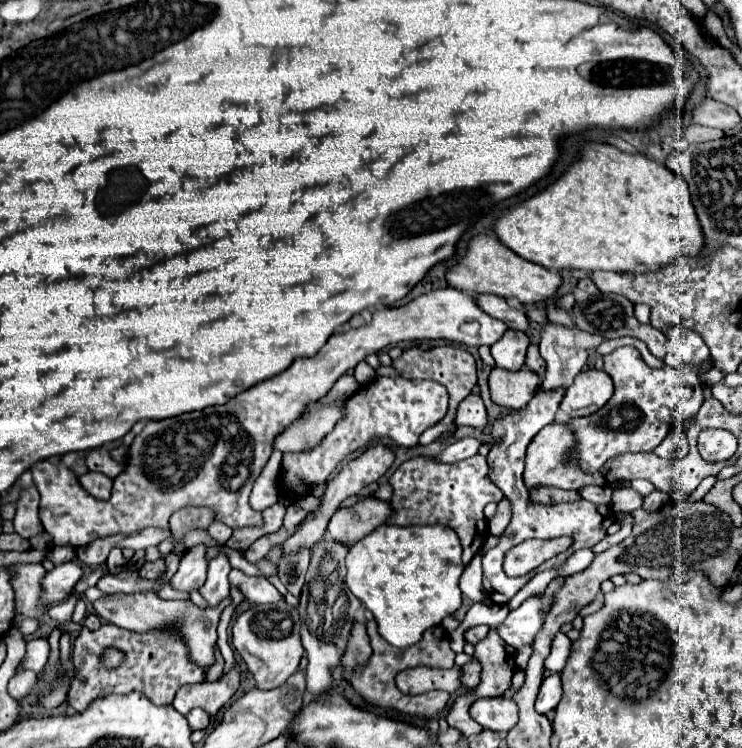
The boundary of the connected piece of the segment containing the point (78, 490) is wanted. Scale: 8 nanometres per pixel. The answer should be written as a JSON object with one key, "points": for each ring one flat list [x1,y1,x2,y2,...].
{"points":[[445,288,445,290,431,290,403,306,397,308,381,308,373,312,373,320,361,328,351,328,347,332,337,332,333,334,327,344,311,358,297,358,293,360,291,368,283,370,281,374,259,382,257,386,237,394,233,400,229,400,223,406,209,406,199,412,189,412,181,414,177,418,165,418,165,420,151,420,145,424,143,432,135,436,131,448,129,448,129,458,127,458,127,468,113,480,113,492,109,500,97,500,91,498,79,484,77,476,71,472,71,468,59,464,51,464,47,460,37,462,31,466,33,482,39,490,41,502,39,502,39,520,45,526,45,530,51,534,55,546,71,544,75,548,89,544,95,538,111,536,111,534,133,534,149,526,159,526,167,528,169,518,175,510,181,510,183,506,209,506,215,510,215,520,229,524,231,528,241,528,241,526,259,526,261,512,255,512,249,506,249,494,253,488,255,478,261,474,263,466,267,464,271,452,273,452,273,440,283,428,287,428,297,416,301,416,301,410,309,400,319,400,323,398,331,386,349,370,355,368,365,356,377,354,379,350,399,344,399,342,409,342,409,340,423,340,423,338,445,338,451,342,459,342,465,346,491,346,495,344,507,330,507,324,501,320,495,320,481,312,475,304,475,298,455,290,455,288]]}

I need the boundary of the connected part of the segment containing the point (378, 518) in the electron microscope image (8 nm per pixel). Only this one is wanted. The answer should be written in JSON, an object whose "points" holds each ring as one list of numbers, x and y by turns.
{"points":[[361,498,351,508,337,510,329,520,327,532,339,542,355,544,363,536,373,532,377,526,385,524,389,514,389,502,377,498]]}

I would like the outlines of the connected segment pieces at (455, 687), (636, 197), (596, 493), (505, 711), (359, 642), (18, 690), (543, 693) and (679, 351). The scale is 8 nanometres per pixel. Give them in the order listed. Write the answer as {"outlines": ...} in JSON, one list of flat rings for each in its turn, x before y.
{"outlines":[[[415,666,415,668,399,672,395,676,395,684,405,694,423,694,429,690,445,690,449,694,455,694,463,688,459,674,461,674,459,666,453,666,447,670]],[[585,142,581,148,581,160,575,160,555,182,551,182,547,188,543,188,539,194,507,208,495,222,495,234,499,236,501,244,505,244,507,248,511,248,515,254,519,254,521,258,529,260,529,262,537,262,549,270,563,270,563,268,575,268,575,270,615,270,615,272,651,272,661,268,661,264,669,264,673,262,679,254,689,254,689,256,697,256,697,252,703,248,703,232,699,228,699,220,695,216,695,208,691,204,691,196,689,196,689,188,683,180,679,180,675,176,675,172,671,172,667,166,655,164,653,160,649,160,643,154,629,154,629,152,621,152,615,146,609,144,599,144,599,142]],[[587,486,587,488,579,490,579,496,589,500,589,502,593,502,593,504,609,504,611,488,609,486,605,486,605,488,601,488,601,486]],[[481,698,471,706,471,716,487,730,509,732,517,724,517,704,511,698]],[[355,622,351,628,351,636,347,640,347,650,341,658,341,666,345,670,357,670,361,668,371,656,371,646,369,646,369,638,365,632,365,624,363,622]],[[24,670,16,673,8,684,10,696,18,701,29,695,37,686,37,675,33,671]],[[551,674,543,680,539,688,539,696,535,702,535,710,539,714,549,714,561,700,561,678,559,674]],[[673,326,673,328,667,328,665,334,667,334,667,350,675,354,679,360,689,364,703,364,711,358,709,348,703,344,697,332,681,326]]]}

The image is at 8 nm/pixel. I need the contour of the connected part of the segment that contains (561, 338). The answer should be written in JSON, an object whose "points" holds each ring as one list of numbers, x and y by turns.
{"points":[[547,322,541,328,539,348,547,362,541,390,555,390,559,386,569,388,573,378,583,370,587,362,587,350,575,344,573,328]]}

